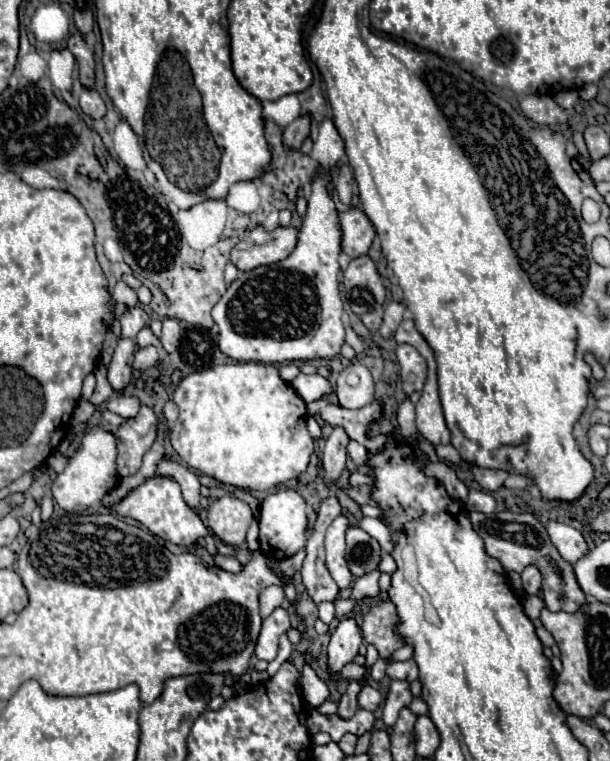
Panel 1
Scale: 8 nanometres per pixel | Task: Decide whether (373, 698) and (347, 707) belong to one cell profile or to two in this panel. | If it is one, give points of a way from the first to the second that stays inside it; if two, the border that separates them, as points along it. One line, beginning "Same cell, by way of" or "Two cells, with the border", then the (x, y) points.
Two cells, with the border (359, 708), (357, 696), (359, 695), (360, 689), (363, 687), (364, 682)

